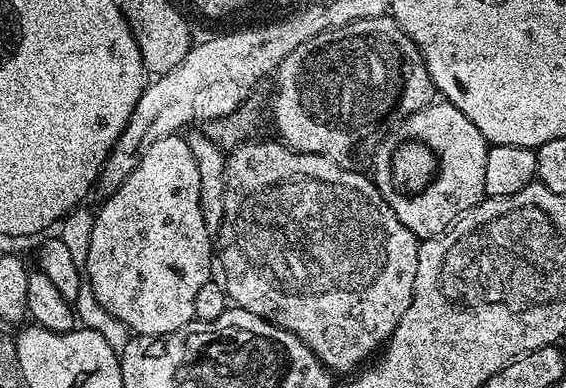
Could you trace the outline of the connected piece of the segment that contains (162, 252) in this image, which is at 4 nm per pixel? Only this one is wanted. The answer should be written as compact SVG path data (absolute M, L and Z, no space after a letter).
M176 134L153 142L153 146L149 146L149 150L145 150L145 158L141 158L137 170L133 170L133 174L129 174L129 178L125 178L121 190L117 190L98 206L100 208L99 213L95 216L95 225L89 229L90 243L85 269L86 283L91 284L97 302L104 307L105 311L123 322L124 326L132 333L140 336L164 336L190 324L195 319L193 301L197 298L197 290L201 290L201 286L205 286L205 282L212 279L213 276L213 272L211 272L211 264L213 268L213 236L207 231L205 218L201 218L201 177L197 174L197 161L193 158L186 139L182 135Z

